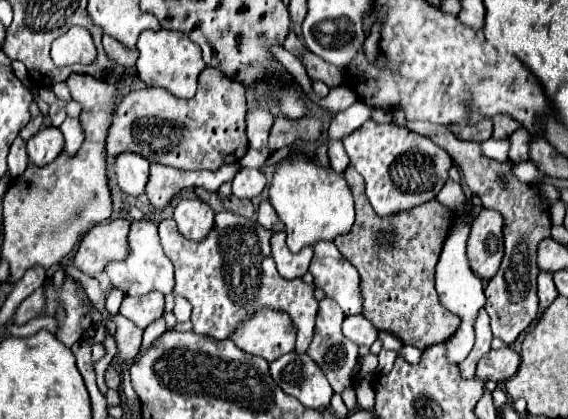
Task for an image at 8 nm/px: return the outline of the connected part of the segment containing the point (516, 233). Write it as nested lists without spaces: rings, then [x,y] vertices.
[[[406,122],[406,128],[432,138],[440,148],[444,148],[454,158],[454,162],[458,162],[468,188],[480,196],[482,206],[500,212],[504,218],[506,254],[500,270],[484,288],[484,308],[490,316],[494,338],[512,344],[520,336],[520,332],[538,316],[536,276],[540,270],[536,264],[536,248],[542,238],[550,236],[548,202],[540,198],[536,184],[522,184],[510,174],[510,162],[488,160],[488,156],[480,152],[480,144],[458,140],[446,126],[436,126],[432,122]]]

